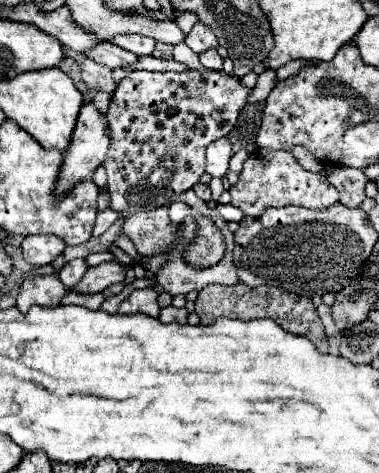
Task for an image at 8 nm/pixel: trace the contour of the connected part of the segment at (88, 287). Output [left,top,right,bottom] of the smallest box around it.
[72,262,124,294]

